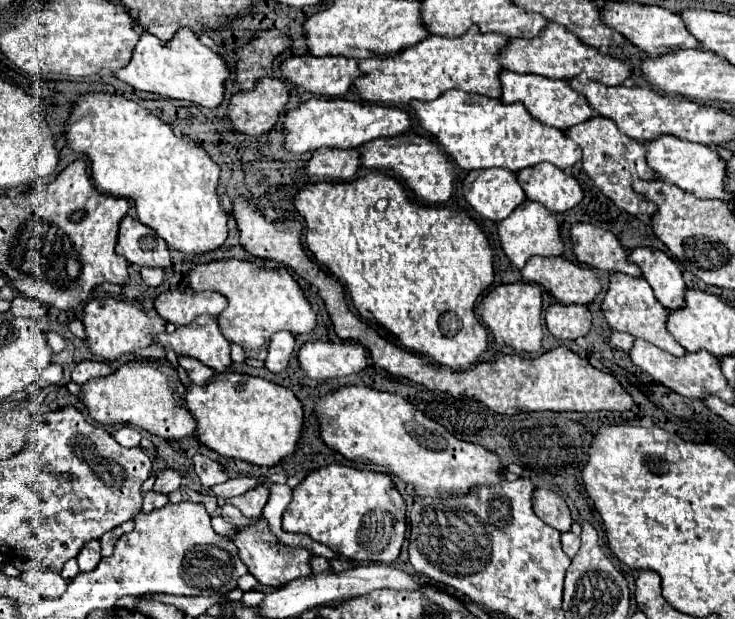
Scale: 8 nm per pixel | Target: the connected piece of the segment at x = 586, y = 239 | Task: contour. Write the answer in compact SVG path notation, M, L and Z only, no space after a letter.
M574 224L570 234L574 240L574 254L578 262L588 264L590 268L606 272L624 272L628 276L642 278L642 272L636 264L628 260L626 248L612 232L592 224Z

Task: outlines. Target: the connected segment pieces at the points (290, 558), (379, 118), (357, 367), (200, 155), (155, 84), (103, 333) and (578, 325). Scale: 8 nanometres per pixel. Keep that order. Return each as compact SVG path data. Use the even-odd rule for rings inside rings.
M258 518L254 524L246 526L246 528L238 528L236 536L234 536L234 544L238 548L240 560L248 566L248 572L258 580L258 584L268 586L268 588L280 588L284 584L288 584L290 580L302 578L302 576L310 576L312 568L310 568L310 560L314 558L314 554L302 546L286 546L282 542L278 542L278 538L270 532L266 518Z
M314 96L308 102L300 104L296 110L286 114L284 134L286 134L286 148L290 152L304 154L316 148L358 148L374 138L382 136L396 136L406 132L412 126L412 118L406 110L392 108L392 106L372 106L372 104L358 104L344 98L322 98Z
M306 342L298 360L302 370L314 380L356 374L368 366L366 348L356 342Z
M110 94L82 96L66 124L66 140L72 150L90 156L92 180L96 188L106 194L132 200L140 222L156 230L158 236L166 240L168 248L186 254L206 254L224 244L228 236L228 214L220 206L216 194L220 168L212 162L204 148L188 142L186 138L174 136L168 124L152 116L140 104L126 100L124 96Z
M182 28L170 42L162 42L148 32L142 34L130 64L118 70L116 76L136 90L156 92L164 98L174 100L188 100L204 108L218 108L224 102L230 68L220 54L202 46L198 36L190 28Z
M112 296L96 298L86 306L84 314L84 328L86 328L86 344L98 358L116 360L126 352L132 352L136 348L146 348L154 344L156 336L166 330L166 322L160 318L155 309L148 312L136 308L134 304L128 304L124 300L116 300Z
M552 304L546 310L546 326L552 336L560 340L576 340L586 336L592 324L592 316L582 304Z

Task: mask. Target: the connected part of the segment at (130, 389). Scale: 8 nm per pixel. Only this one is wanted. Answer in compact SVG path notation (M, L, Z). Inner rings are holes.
M124 364L110 376L100 376L88 380L78 398L90 412L90 416L102 426L132 424L148 430L154 436L166 440L180 440L194 434L192 414L182 406L182 396L186 388L180 382L174 368L166 364Z

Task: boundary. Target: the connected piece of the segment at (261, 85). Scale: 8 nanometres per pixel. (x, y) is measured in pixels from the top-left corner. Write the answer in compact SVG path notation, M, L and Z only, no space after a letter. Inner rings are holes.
M262 78L250 92L232 96L228 112L234 128L250 136L262 136L274 130L278 116L284 114L290 98L290 86L278 78Z

